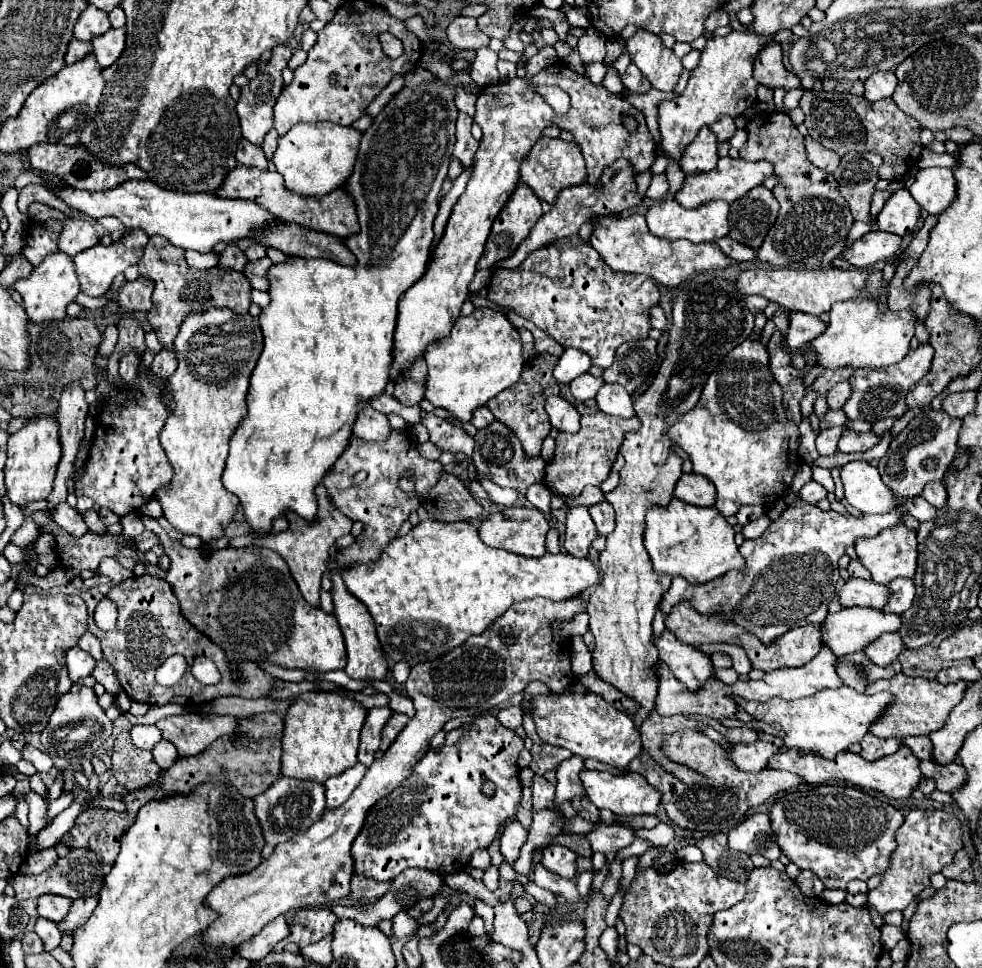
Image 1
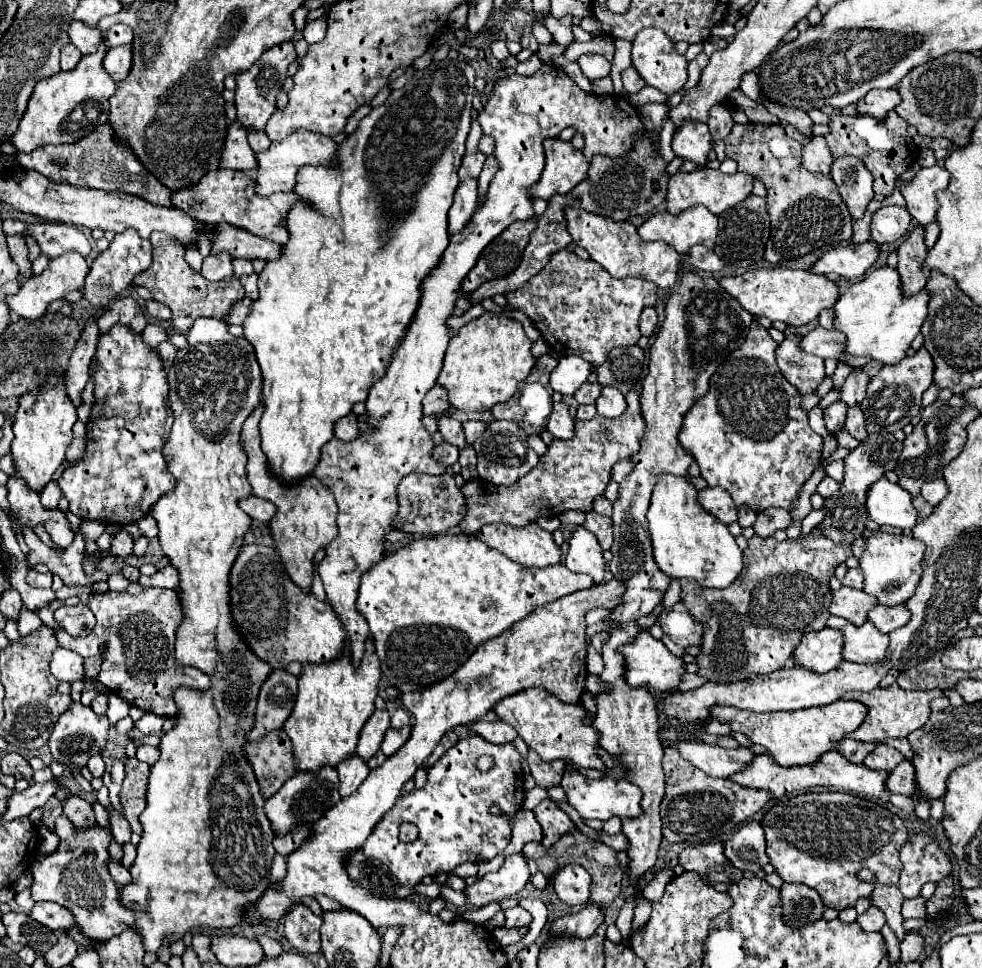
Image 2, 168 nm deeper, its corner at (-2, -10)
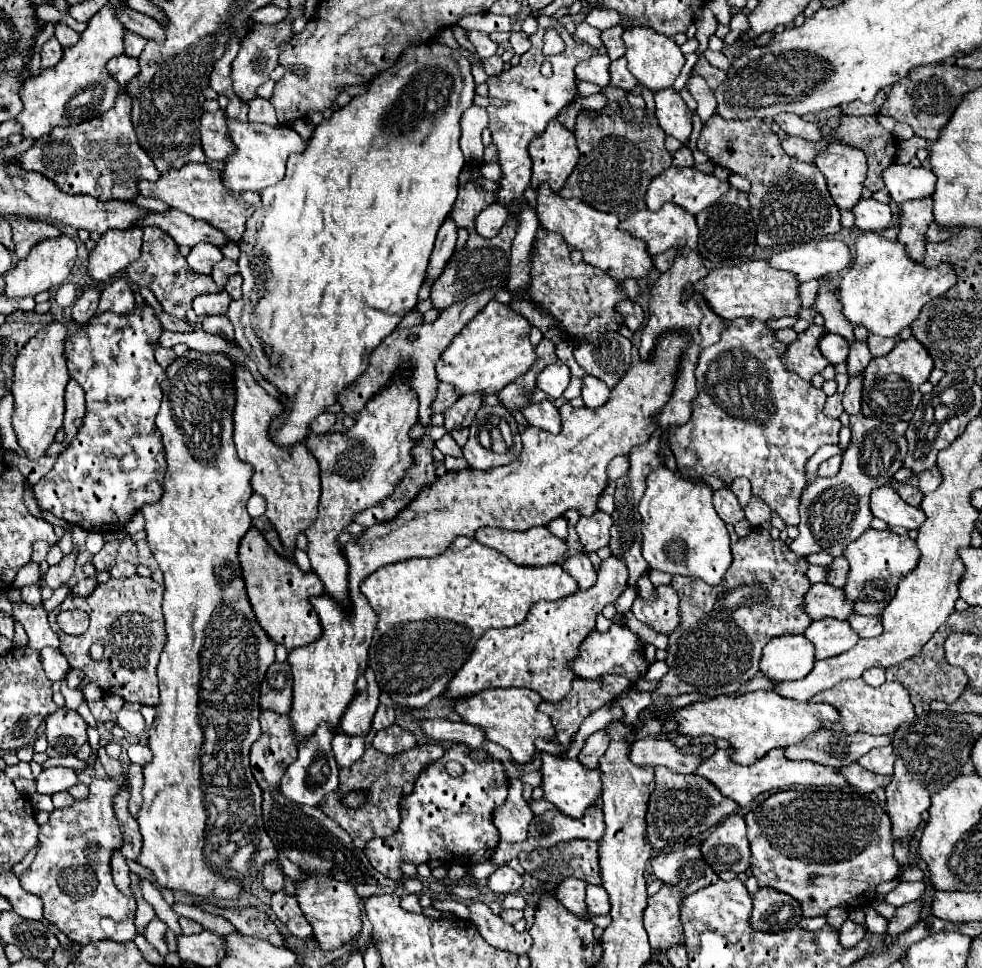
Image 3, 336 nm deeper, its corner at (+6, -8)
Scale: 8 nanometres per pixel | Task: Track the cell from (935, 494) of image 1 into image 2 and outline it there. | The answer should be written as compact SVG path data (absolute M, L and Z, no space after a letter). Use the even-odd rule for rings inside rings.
M934 479L934 481L928 481L922 485L922 497L932 505L936 507L944 497L946 497L948 489L946 489L946 483L944 479Z

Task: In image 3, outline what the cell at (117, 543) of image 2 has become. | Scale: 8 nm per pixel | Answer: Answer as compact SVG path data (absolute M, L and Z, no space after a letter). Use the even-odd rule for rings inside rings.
M114 541L112 543L106 543L102 547L102 551L92 557L92 565L96 567L96 571L108 571L108 569L114 567L118 547L120 547L120 543L114 543Z

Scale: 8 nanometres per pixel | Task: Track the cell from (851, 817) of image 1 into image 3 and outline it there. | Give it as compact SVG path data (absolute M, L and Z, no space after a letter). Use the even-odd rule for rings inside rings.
M838 789L838 791L780 791L780 793L770 795L764 803L760 803L750 813L746 813L744 819L746 819L746 825L748 825L748 841L750 841L750 869L752 869L754 877L758 879L758 885L770 887L770 889L776 889L780 893L794 897L800 903L804 917L826 917L828 909L832 909L832 907L842 907L842 909L868 907L870 903L876 901L876 887L884 881L896 879L896 875L898 875L898 863L892 855L890 819L886 815L886 811L864 793L842 791L842 789Z

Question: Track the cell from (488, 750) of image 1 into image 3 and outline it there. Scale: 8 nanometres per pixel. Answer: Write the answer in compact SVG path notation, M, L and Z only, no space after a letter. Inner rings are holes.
M458 743L452 745L442 759L434 761L422 769L414 783L414 791L400 803L400 827L392 837L374 837L366 845L366 857L374 869L378 869L388 879L400 881L400 863L408 861L414 865L428 861L446 861L472 867L476 863L488 861L498 845L498 829L492 823L492 813L506 801L508 777L500 761L474 763L468 757L468 747ZM448 761L458 761L464 767L460 777L450 777L446 771Z

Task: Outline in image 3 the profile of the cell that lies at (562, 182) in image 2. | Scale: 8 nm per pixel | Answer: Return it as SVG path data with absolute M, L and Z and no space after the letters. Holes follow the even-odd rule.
M552 119L546 131L528 145L528 155L532 159L532 189L548 183L558 193L578 163L574 133Z

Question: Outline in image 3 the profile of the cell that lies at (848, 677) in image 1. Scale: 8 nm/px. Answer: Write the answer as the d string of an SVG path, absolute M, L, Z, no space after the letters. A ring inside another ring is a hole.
M872 667L872 669L868 669L866 673L862 673L862 679L864 679L868 685L878 687L878 685L882 685L882 683L886 681L884 669L882 669L882 667Z

